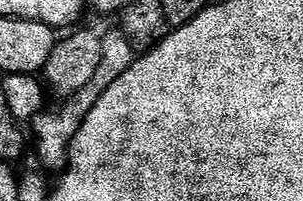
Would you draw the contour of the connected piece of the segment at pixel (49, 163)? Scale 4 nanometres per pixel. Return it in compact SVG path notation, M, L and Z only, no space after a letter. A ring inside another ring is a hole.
M113 31L109 34L106 32L102 36L101 47L103 57L99 59L99 67L95 71L95 76L88 81L87 87L83 87L77 93L64 98L62 105L65 106L58 113L43 111L37 117L34 117L31 122L31 128L33 128L31 149L33 147L34 151L37 152L33 153L42 170L58 169L58 171L61 171L66 168L69 147L73 144L75 135L83 127L87 115L93 110L95 103L99 103L99 99L107 91L107 87L111 87L111 83L115 83L115 79L119 79L119 75L123 75L123 71L130 69L134 63L133 48L129 46L127 39L119 31Z

